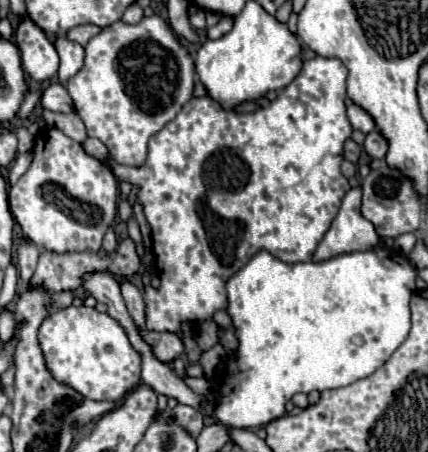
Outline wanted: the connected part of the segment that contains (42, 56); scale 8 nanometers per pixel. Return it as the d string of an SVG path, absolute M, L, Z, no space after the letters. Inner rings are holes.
M22 17L16 25L16 45L22 53L22 65L32 79L48 81L56 77L60 65L58 53L46 33L28 17Z

